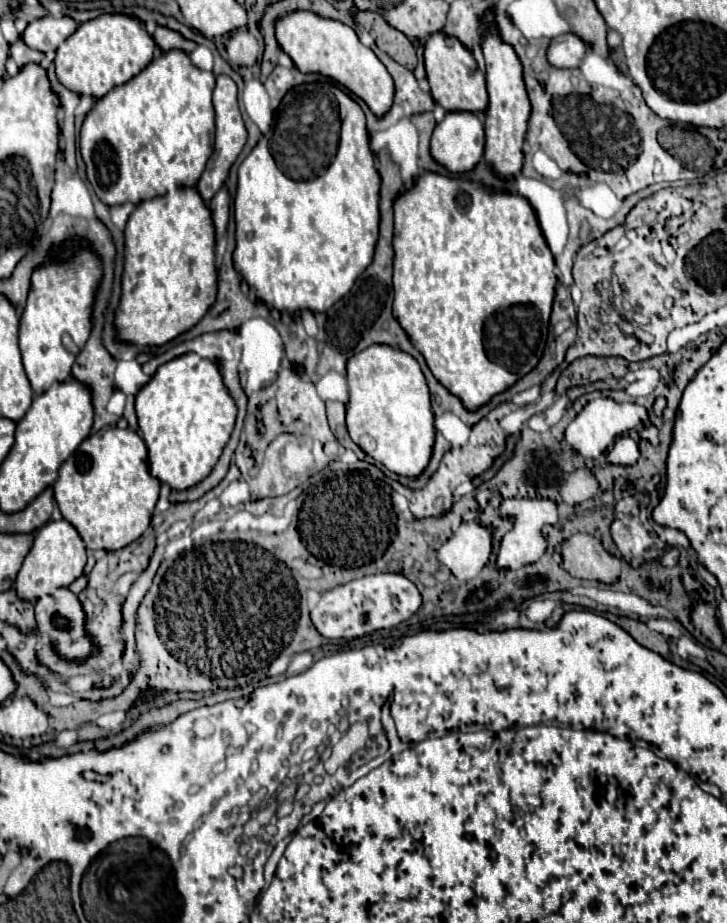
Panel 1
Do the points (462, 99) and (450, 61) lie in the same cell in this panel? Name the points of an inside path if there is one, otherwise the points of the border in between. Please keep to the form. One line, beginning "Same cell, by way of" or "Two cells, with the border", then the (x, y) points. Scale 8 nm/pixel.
Same cell, by way of (455, 82)

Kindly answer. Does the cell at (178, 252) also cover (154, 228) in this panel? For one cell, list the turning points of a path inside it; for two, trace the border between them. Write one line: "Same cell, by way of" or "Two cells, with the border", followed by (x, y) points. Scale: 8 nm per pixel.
Same cell, by way of (163, 224)

